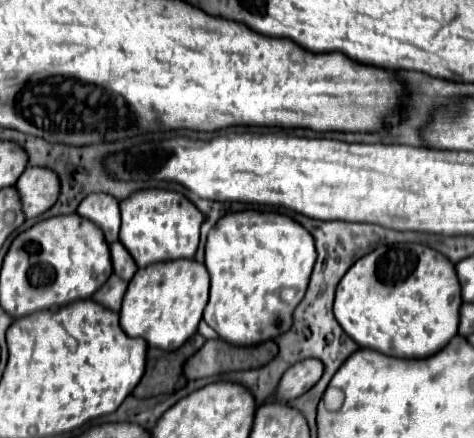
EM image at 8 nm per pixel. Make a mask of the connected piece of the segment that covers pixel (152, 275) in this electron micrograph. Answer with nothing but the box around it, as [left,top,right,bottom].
[121,260,209,350]

